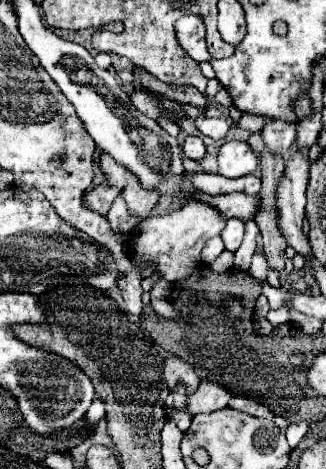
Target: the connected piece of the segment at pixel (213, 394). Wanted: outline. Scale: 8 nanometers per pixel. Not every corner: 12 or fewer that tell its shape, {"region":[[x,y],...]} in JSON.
{"region":[[202,382],[186,398],[186,412],[210,414],[232,398],[218,384]]}

